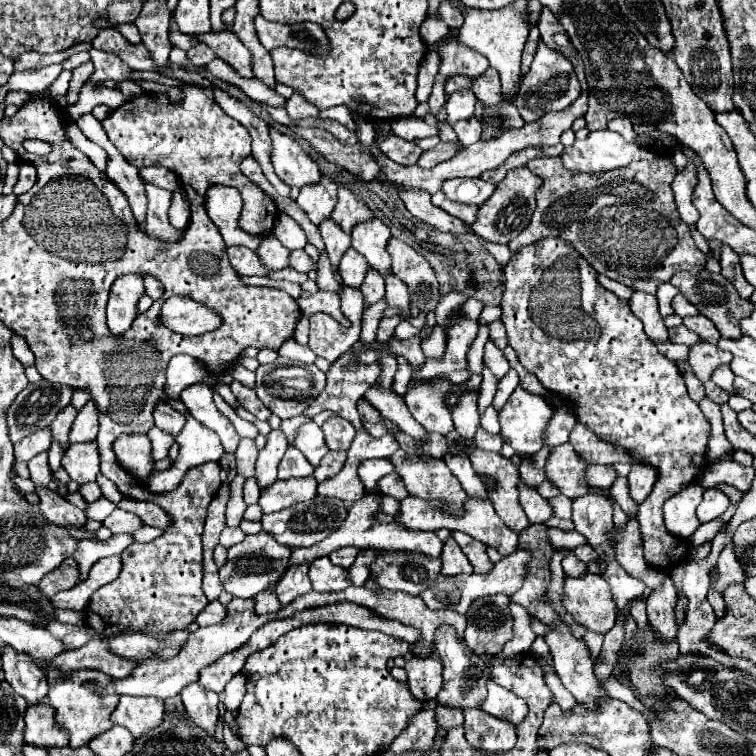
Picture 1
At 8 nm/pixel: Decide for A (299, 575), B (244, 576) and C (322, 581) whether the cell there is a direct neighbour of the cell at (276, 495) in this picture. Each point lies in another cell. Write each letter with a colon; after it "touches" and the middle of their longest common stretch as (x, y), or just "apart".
A: apart
B: apart
C: apart

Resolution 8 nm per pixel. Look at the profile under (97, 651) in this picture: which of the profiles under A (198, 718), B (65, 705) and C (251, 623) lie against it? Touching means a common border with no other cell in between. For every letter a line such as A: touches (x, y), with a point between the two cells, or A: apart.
A: apart
B: touches (80, 669)
C: touches (129, 674)

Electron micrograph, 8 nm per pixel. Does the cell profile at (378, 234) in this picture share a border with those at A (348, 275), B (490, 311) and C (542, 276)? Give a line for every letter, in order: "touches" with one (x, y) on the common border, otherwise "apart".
A: touches (361, 255)
B: apart
C: apart

